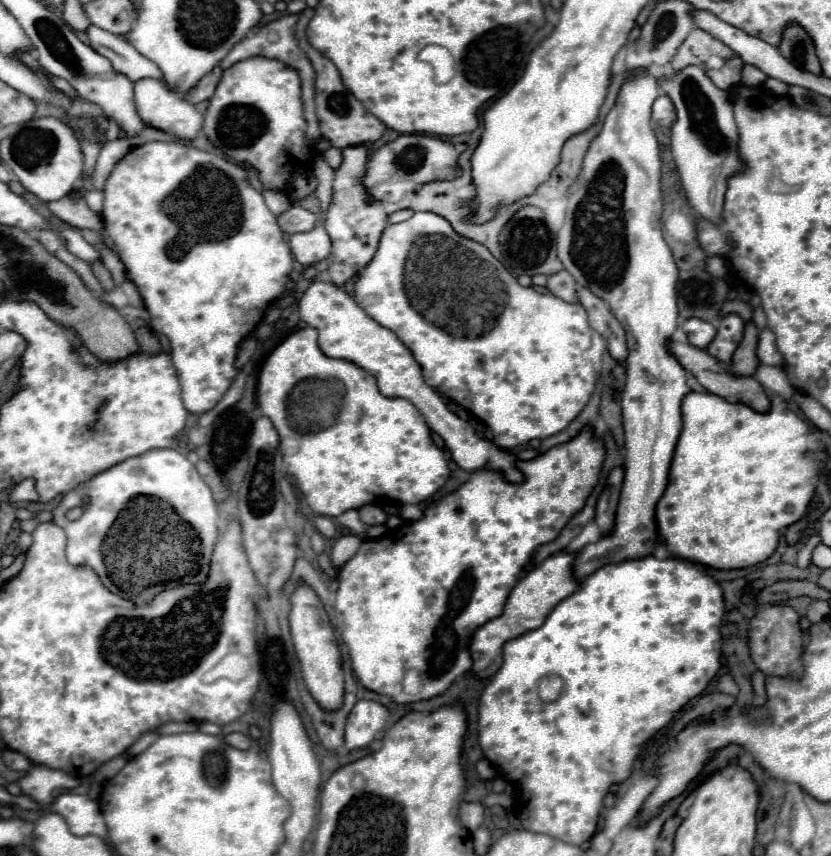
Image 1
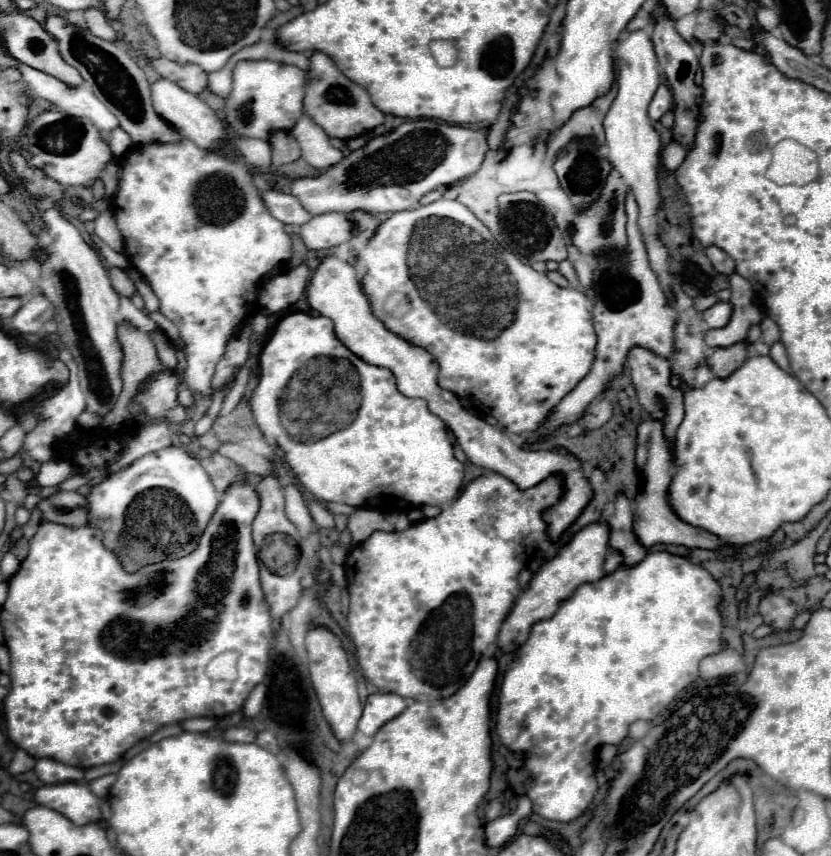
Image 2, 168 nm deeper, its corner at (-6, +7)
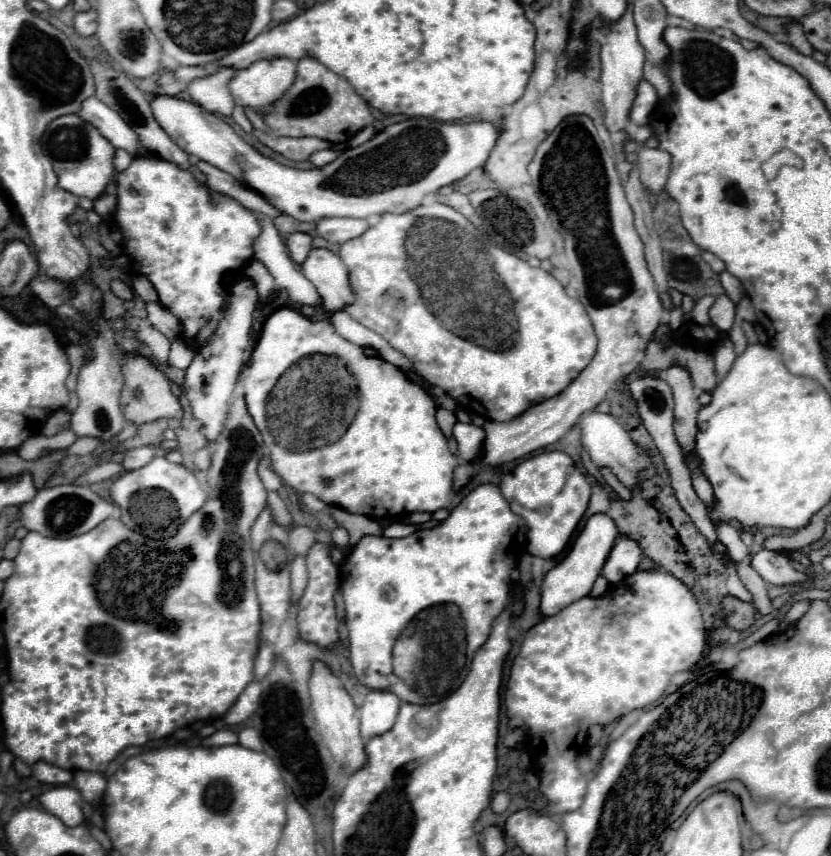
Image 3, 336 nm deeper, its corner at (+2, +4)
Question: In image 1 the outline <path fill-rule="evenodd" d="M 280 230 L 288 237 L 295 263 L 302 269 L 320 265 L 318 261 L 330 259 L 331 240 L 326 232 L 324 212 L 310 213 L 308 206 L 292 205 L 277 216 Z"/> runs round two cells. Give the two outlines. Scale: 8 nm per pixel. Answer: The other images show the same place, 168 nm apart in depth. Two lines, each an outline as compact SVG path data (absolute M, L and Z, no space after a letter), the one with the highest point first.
M292 205L283 213L277 216L277 222L280 230L287 236L292 236L293 233L303 233L310 231L316 226L318 213L310 213L308 206L298 207Z
M324 212L318 213L316 226L312 230L303 233L293 233L292 236L288 236L289 247L295 258L295 263L298 265L302 263L300 267L302 269L320 265L318 261L322 259L330 259L331 256L331 240L326 232L325 214Z

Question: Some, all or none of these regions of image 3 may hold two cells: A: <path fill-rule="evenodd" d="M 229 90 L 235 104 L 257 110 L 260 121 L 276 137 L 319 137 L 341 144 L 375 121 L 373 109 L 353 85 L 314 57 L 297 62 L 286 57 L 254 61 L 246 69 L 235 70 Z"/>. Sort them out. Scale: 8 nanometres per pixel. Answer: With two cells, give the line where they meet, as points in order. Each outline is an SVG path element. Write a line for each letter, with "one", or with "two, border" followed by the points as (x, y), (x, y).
A: two, border (297, 62), (294, 79), (290, 85), (268, 108), (258, 113)

